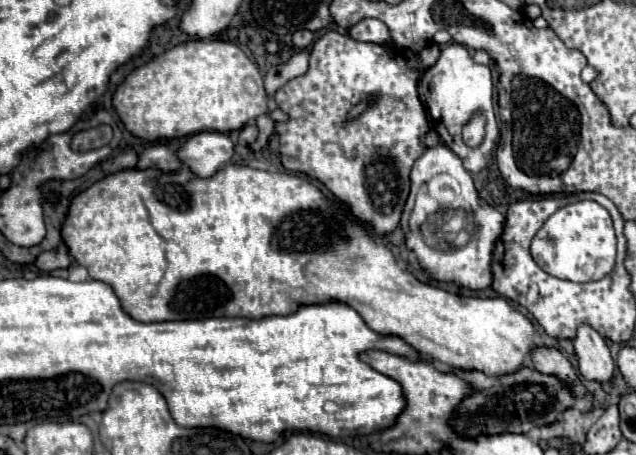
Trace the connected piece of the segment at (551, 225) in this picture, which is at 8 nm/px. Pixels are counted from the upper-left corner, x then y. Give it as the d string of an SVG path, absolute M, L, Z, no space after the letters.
M577 201L553 213L531 243L537 265L553 277L567 281L595 281L611 273L615 265L617 239L611 217L597 201Z

